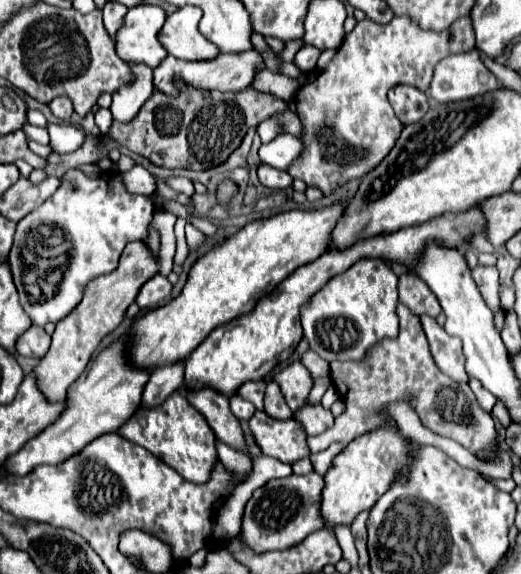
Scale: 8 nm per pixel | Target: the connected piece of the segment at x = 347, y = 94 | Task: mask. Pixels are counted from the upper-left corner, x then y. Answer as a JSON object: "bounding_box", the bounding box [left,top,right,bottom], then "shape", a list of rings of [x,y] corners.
{"bounding_box":[287,16,475,196],"shape":[[[469,16],[453,22],[451,28],[445,32],[425,32],[417,28],[417,24],[409,24],[409,20],[405,18],[393,18],[389,24],[377,24],[369,18],[357,22],[353,32],[345,38],[343,46],[339,48],[335,58],[327,64],[327,68],[317,76],[317,80],[301,86],[295,96],[295,106],[305,126],[305,134],[301,138],[305,142],[305,152],[289,166],[287,172],[293,178],[303,180],[307,186],[319,188],[325,196],[329,196],[335,188],[339,188],[347,180],[365,176],[389,154],[397,136],[403,130],[403,124],[399,122],[387,100],[387,90],[393,88],[395,84],[409,84],[425,92],[429,90],[435,66],[445,56],[457,52],[469,52],[473,48],[475,48],[475,36],[471,30]]]}

